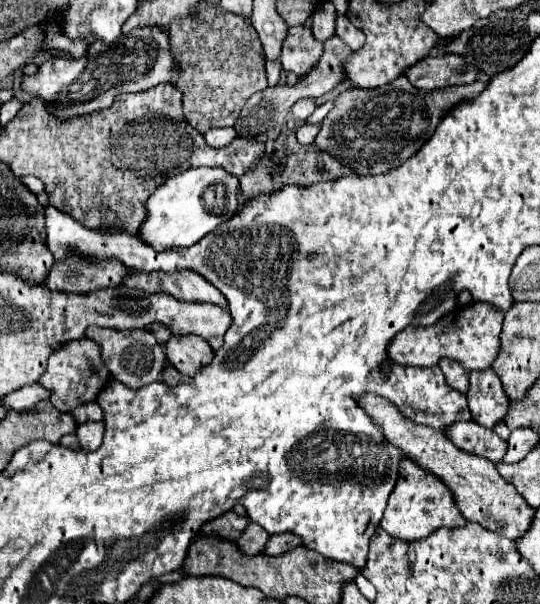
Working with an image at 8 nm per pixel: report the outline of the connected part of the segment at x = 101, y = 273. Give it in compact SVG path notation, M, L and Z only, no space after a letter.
M68 258L50 268L44 286L56 292L88 294L100 288L122 286L124 276L128 276L128 272L132 270L116 260L110 260L106 264L90 264L78 258Z

